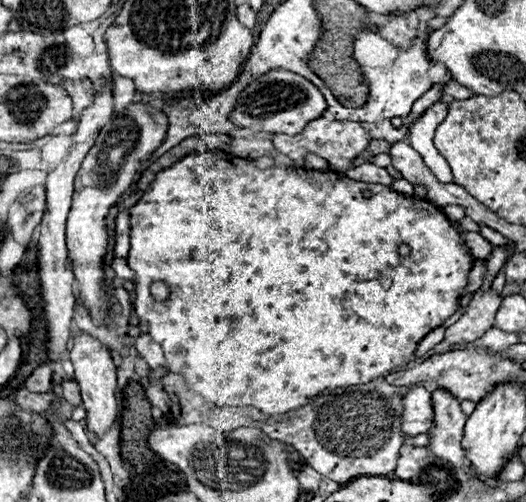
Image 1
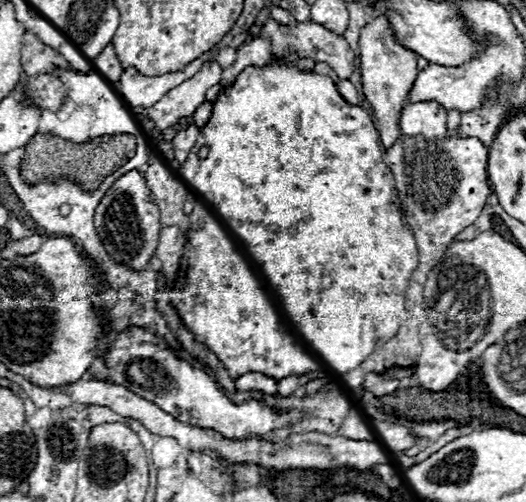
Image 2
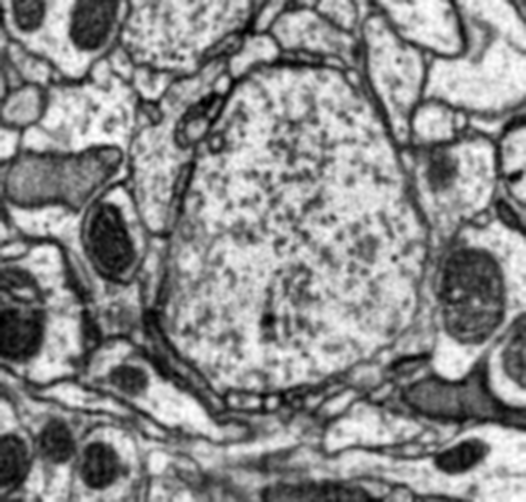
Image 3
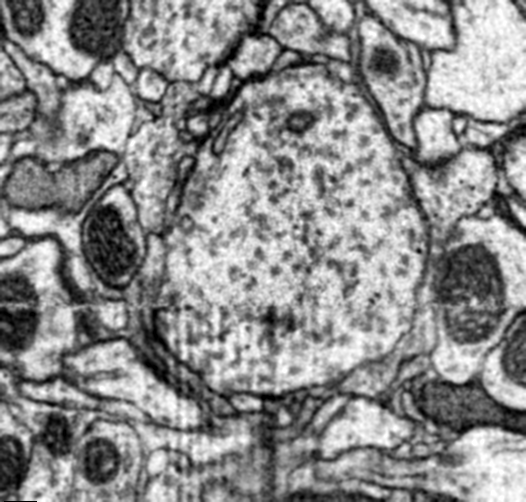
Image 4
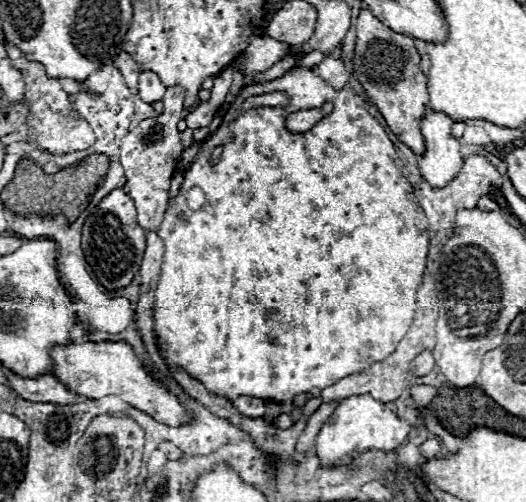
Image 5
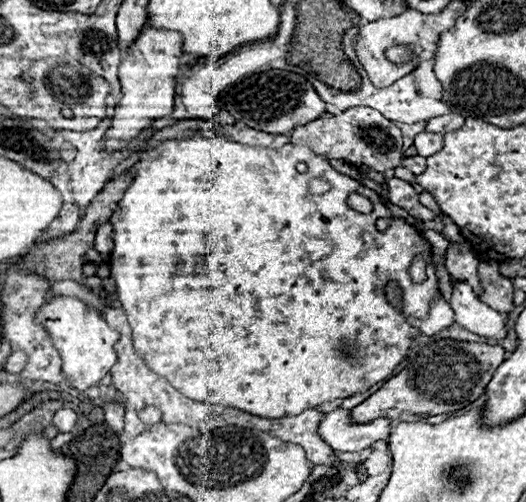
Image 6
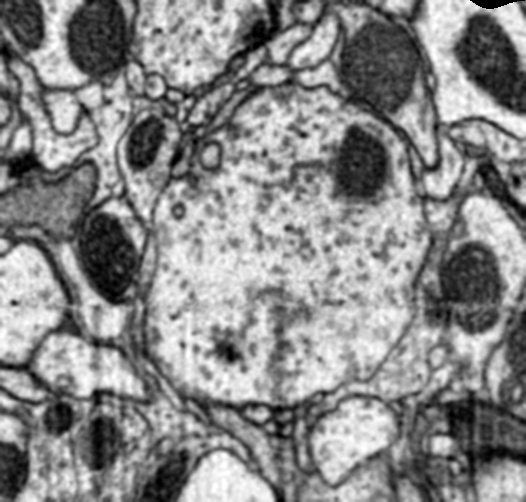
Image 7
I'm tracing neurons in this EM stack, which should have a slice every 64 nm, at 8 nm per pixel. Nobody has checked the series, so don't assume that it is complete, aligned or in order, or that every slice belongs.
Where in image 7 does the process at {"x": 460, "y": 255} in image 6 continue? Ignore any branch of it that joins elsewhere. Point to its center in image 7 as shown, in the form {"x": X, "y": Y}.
{"x": 279, "y": 46}

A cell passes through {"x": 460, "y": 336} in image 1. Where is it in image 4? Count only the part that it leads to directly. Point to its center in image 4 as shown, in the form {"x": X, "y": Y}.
{"x": 297, "y": 28}

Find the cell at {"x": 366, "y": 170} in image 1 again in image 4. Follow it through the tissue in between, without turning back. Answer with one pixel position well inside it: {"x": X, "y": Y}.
{"x": 198, "y": 126}

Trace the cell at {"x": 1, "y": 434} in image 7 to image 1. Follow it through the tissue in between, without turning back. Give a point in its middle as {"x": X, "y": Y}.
{"x": 41, "y": 7}

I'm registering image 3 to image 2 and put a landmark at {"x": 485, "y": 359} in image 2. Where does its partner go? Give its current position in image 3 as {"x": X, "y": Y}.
{"x": 496, "y": 350}

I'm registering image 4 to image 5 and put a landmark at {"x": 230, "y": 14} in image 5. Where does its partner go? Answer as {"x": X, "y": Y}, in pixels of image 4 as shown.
{"x": 230, "y": 14}

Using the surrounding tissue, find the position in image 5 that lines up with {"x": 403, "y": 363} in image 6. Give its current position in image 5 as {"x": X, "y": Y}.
{"x": 372, "y": 109}

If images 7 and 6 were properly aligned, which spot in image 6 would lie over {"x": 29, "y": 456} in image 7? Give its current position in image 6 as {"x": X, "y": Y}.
{"x": 62, "y": 13}

